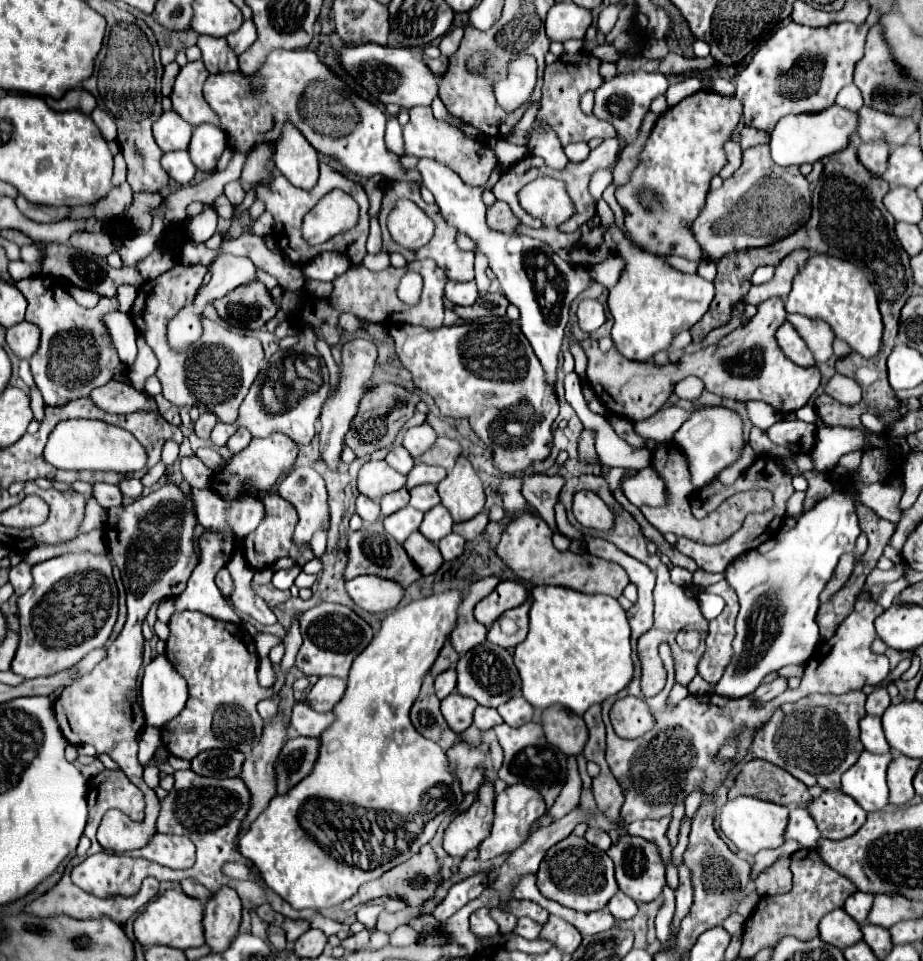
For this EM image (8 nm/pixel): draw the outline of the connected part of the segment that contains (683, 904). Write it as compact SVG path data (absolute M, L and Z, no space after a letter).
M682 864L678 868L678 874L680 874L680 884L676 888L676 912L674 912L674 918L672 918L672 924L670 924L670 930L672 930L672 936L678 932L678 926L682 922L682 918L688 914L690 906L692 906L692 882L690 882L690 872L686 870L686 866Z

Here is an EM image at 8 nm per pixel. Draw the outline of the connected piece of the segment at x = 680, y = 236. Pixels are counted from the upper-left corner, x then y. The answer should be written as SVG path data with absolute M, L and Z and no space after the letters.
M698 90L656 120L630 180L616 188L616 200L624 210L628 238L646 252L700 260L702 250L692 234L692 222L704 206L710 180L726 166L724 144L732 138L742 116L738 98Z

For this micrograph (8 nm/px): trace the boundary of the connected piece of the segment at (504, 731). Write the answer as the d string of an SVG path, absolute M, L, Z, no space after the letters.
M528 722L520 728L512 728L508 724L500 724L494 728L500 746L504 748L504 764L498 770L498 776L508 784L526 784L532 788L538 788L538 792L544 796L546 806L550 808L560 794L564 780L566 780L566 754L562 754L558 748L554 748L542 732L542 726L536 722Z

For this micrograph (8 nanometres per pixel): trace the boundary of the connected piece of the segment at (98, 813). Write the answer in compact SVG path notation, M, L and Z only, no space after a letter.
M102 770L98 776L88 780L88 824L86 824L86 836L90 836L92 846L88 852L102 852L104 848L98 844L96 840L96 828L104 816L106 810L110 808L118 808L124 814L129 816L134 822L142 822L144 820L144 796L142 792L126 778L126 774L122 770Z

